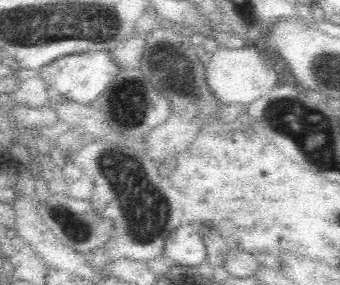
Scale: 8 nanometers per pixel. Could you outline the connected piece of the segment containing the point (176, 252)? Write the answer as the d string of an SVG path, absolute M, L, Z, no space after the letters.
M184 223L165 240L164 255L177 266L196 268L205 259L205 245L199 229Z

